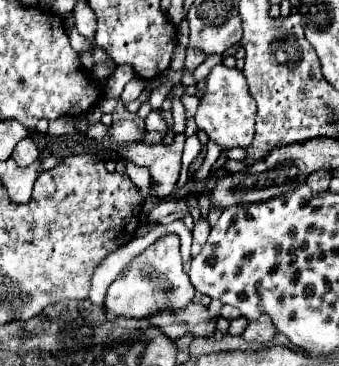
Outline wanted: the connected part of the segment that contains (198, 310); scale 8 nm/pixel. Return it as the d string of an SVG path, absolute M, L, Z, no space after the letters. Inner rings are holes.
M191 302L187 308L179 312L161 310L147 320L151 326L157 326L169 336L171 340L177 340L185 334L191 336L211 336L217 330L217 316L211 316L209 310L203 304Z

